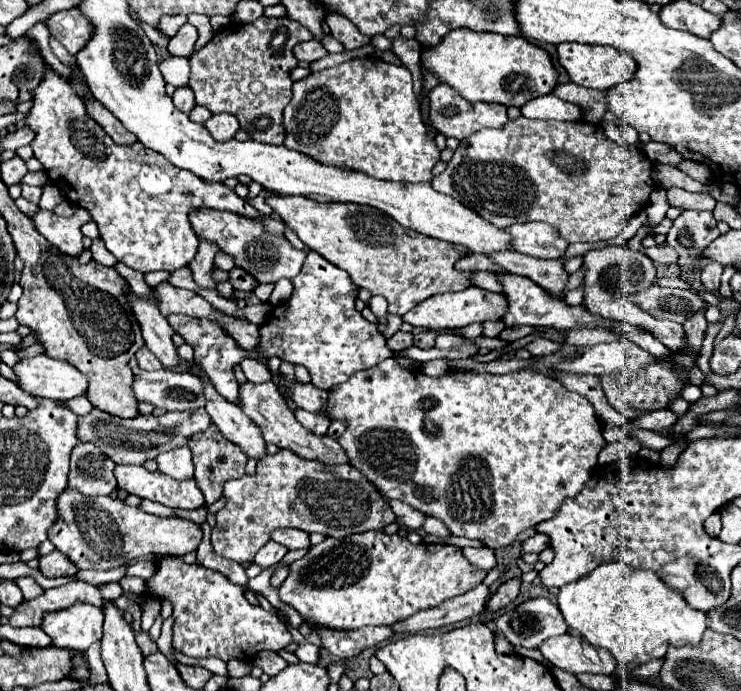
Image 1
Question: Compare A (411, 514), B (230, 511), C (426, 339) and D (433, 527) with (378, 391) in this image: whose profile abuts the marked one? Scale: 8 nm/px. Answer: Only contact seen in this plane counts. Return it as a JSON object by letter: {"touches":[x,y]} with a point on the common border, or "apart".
{"A":{"touches":[407,504]},"B":{"touches":[367,479]},"C":"apart","D":{"touches":[441,522]}}

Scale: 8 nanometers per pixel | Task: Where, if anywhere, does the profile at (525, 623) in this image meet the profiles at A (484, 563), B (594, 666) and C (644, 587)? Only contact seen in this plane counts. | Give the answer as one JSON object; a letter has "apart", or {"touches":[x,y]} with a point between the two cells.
{"A":"apart","B":{"touches":[553,636]},"C":{"touches":[562,615]}}

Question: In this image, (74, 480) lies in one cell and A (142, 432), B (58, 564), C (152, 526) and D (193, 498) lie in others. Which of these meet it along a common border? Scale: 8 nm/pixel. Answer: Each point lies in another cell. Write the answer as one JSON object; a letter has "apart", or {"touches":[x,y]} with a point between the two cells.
{"A":{"touches":[100,449]},"B":"apart","C":{"touches":[87,494]},"D":{"touches":[115,476]}}

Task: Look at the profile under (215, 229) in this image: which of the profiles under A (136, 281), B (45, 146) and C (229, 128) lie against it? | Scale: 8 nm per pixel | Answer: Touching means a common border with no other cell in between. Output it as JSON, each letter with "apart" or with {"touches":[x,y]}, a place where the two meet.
{"A":"apart","B":{"touches":[231,212]},"C":"apart"}

